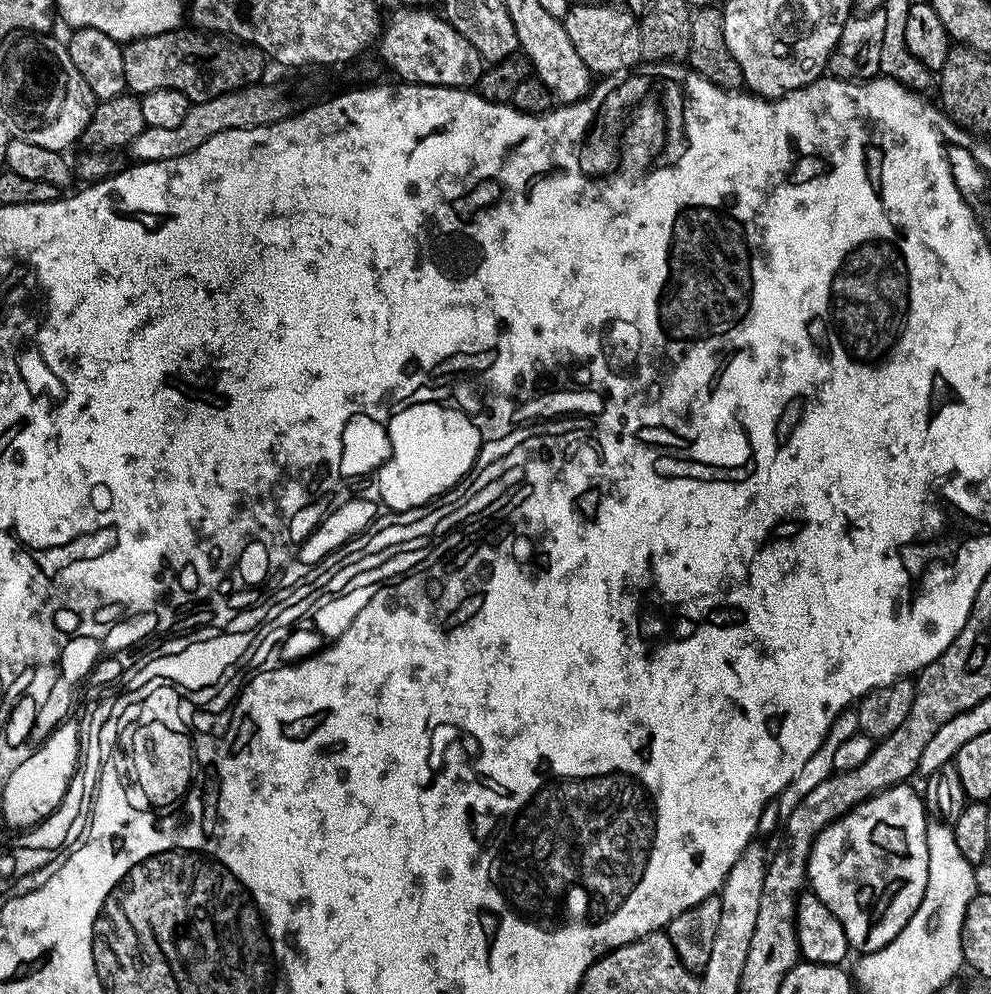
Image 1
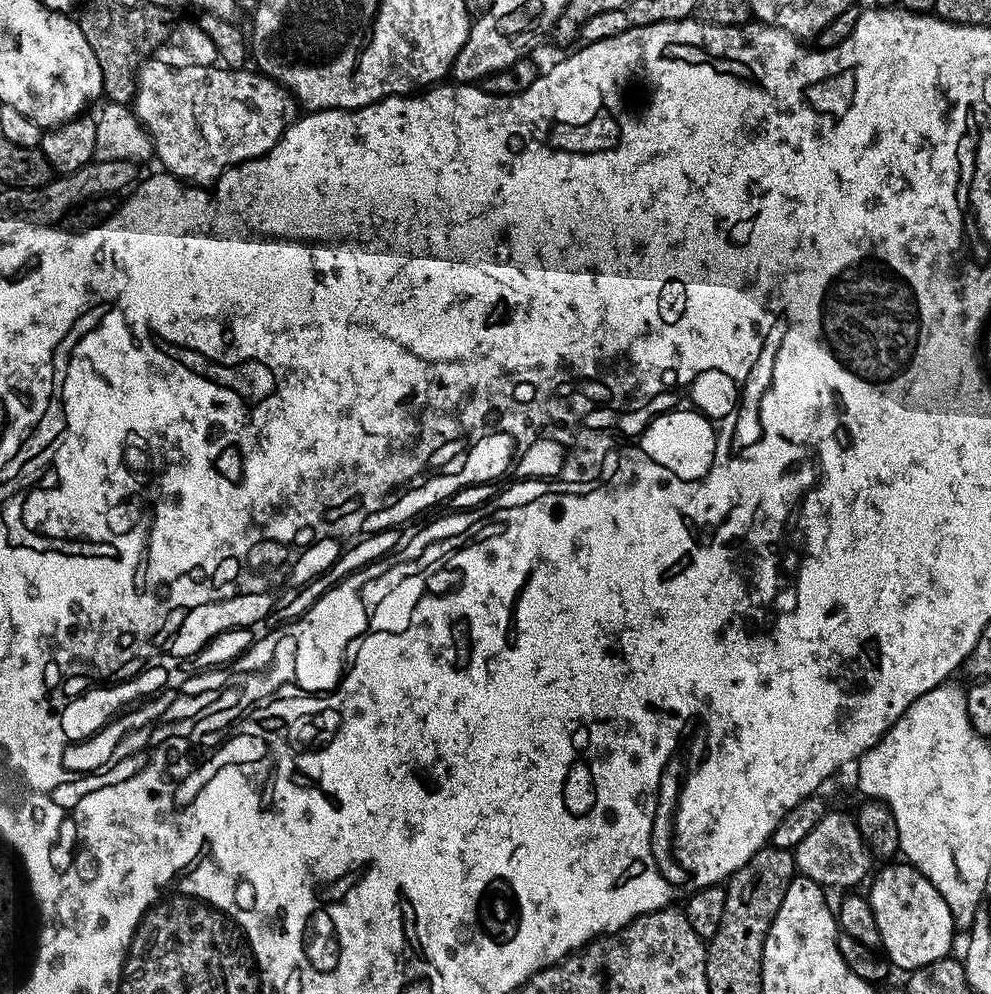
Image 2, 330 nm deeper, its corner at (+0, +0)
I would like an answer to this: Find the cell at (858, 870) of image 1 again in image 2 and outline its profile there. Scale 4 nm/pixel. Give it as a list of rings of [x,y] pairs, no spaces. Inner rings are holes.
[[[896,863],[881,867],[884,869],[871,877],[872,889],[867,889],[866,895],[874,910],[874,922],[878,922],[880,948],[889,965],[893,969],[915,970],[945,959],[951,953],[952,935],[957,935],[958,929],[940,891],[911,864]]]

